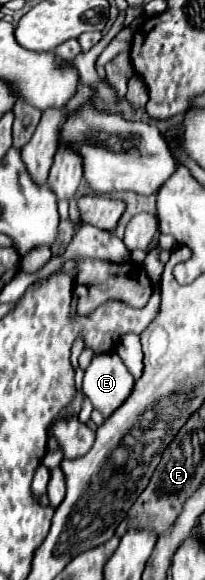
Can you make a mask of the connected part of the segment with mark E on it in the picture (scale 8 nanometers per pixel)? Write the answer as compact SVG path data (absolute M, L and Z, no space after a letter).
M116 352L102 354L92 360L84 372L84 394L92 406L104 416L112 416L134 388L134 378Z

